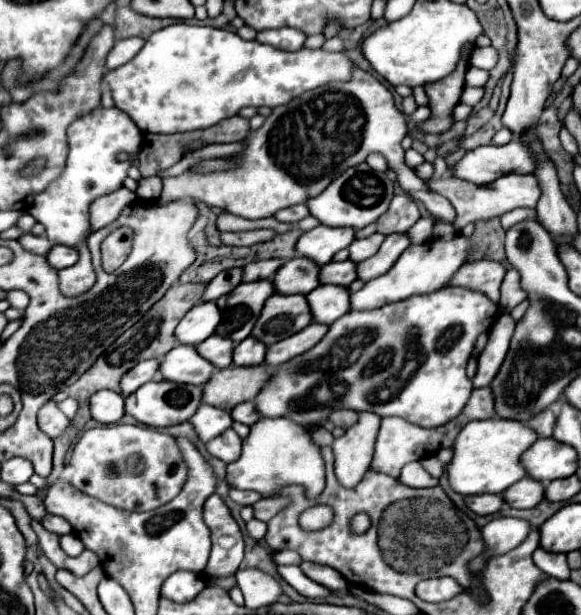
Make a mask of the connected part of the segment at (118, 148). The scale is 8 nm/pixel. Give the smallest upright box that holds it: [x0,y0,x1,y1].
[29,108,143,246]

